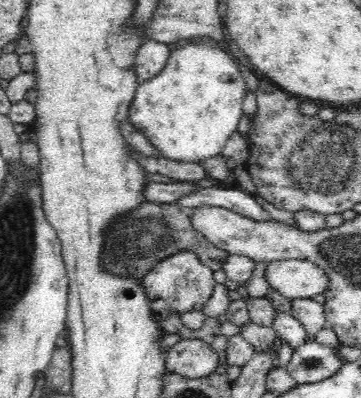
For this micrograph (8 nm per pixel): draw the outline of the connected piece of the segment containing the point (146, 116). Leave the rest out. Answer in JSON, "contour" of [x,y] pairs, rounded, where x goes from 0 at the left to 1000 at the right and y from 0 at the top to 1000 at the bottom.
{"contour":[[[521,108],[468,136],[471,148],[427,193],[388,206],[355,274],[355,302],[371,322],[399,332],[404,349],[443,377],[454,397],[493,407],[557,410],[568,397],[612,387],[632,347],[654,334],[673,289],[670,254],[681,244],[684,204],[657,153],[609,118],[571,118],[560,108]]]}

